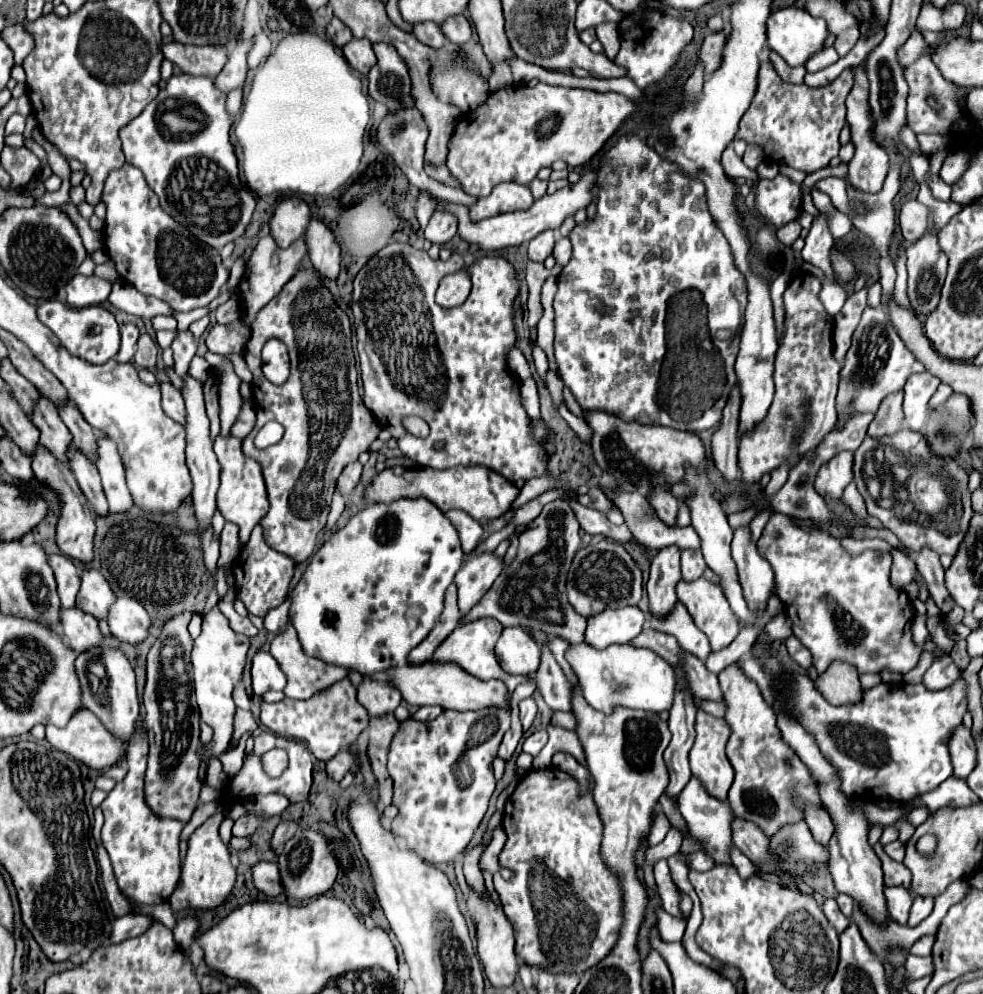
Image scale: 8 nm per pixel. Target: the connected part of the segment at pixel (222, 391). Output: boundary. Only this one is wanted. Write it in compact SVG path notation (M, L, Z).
M207 351L205 359L209 361L209 365L213 369L217 369L217 383L219 383L219 407L221 407L221 437L229 437L231 435L231 427L239 417L241 405L243 405L243 397L239 393L241 387L241 377L235 373L233 363L217 355Z

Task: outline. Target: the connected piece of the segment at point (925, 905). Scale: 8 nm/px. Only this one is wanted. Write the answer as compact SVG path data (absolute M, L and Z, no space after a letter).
M915 897L913 899L913 907L911 907L911 915L909 915L909 927L919 925L925 917L929 917L933 909L933 897Z

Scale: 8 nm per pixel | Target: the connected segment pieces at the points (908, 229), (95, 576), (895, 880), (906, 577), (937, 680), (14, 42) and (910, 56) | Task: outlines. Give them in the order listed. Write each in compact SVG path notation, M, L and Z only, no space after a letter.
M907 201L899 213L899 225L903 239L907 243L915 243L927 229L929 209L919 201Z
M85 569L81 573L81 589L77 595L77 607L85 609L97 619L107 617L107 609L113 603L115 595L107 579L97 569Z
M877 843L875 847L875 853L879 855L881 863L883 863L883 873L885 873L885 885L901 885L905 889L911 889L911 873L909 869L903 865L903 863L897 863L893 861L881 843Z
M891 549L891 555L893 555L893 565L891 565L891 585L899 591L903 591L911 581L913 581L913 575L915 575L915 563L905 557L901 551L897 549Z
M941 655L933 661L933 665L929 667L929 673L925 673L923 677L923 685L927 689L945 689L949 687L955 679L959 677L959 669L953 663L953 659L949 655Z
M11 25L1 31L1 39L9 45L9 49L15 53L15 65L23 63L23 57L29 55L33 49L33 39L25 31L25 25Z
M913 31L911 37L909 37L909 41L901 47L901 53L899 53L901 65L903 65L903 67L909 67L909 65L913 65L913 61L919 61L921 55L927 53L927 47L929 47L929 45L925 43L923 35L921 35L919 31Z

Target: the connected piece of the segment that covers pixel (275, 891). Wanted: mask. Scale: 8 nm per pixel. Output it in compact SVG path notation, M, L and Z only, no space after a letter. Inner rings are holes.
M259 861L255 867L253 867L253 883L255 887L269 895L269 897L275 897L281 893L281 881L279 881L279 869L277 869L277 863L271 863L271 861Z

